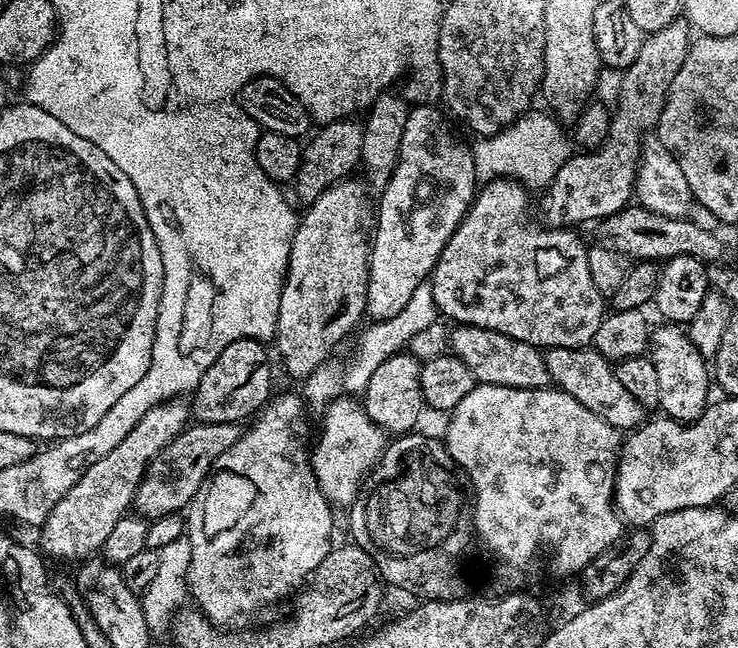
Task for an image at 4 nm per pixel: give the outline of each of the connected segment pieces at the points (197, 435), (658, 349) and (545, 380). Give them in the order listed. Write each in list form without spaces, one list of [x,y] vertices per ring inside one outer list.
[[[196,422],[185,428],[144,471],[136,488],[135,511],[153,521],[160,516],[171,516],[187,509],[205,480],[212,475],[220,455],[229,452],[238,443],[241,435],[241,429],[235,424]]]
[[[664,326],[651,333],[650,359],[658,370],[658,383],[662,389],[659,411],[669,420],[691,422],[697,420],[710,403],[710,368],[706,357],[692,345],[687,331],[676,326]]]
[[[456,326],[450,332],[450,352],[474,374],[477,384],[510,386],[511,388],[547,388],[550,381],[541,349],[518,342],[506,334],[478,326]]]

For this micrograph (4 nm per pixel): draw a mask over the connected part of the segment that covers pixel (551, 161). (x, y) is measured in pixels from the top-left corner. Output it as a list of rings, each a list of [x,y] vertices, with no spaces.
[[[545,114],[533,118],[532,132],[505,130],[497,132],[495,136],[477,139],[476,148],[471,149],[472,166],[476,169],[477,177],[484,182],[507,178],[523,184],[529,190],[547,188],[574,152],[569,133],[567,136],[559,127],[563,128],[551,115]]]

